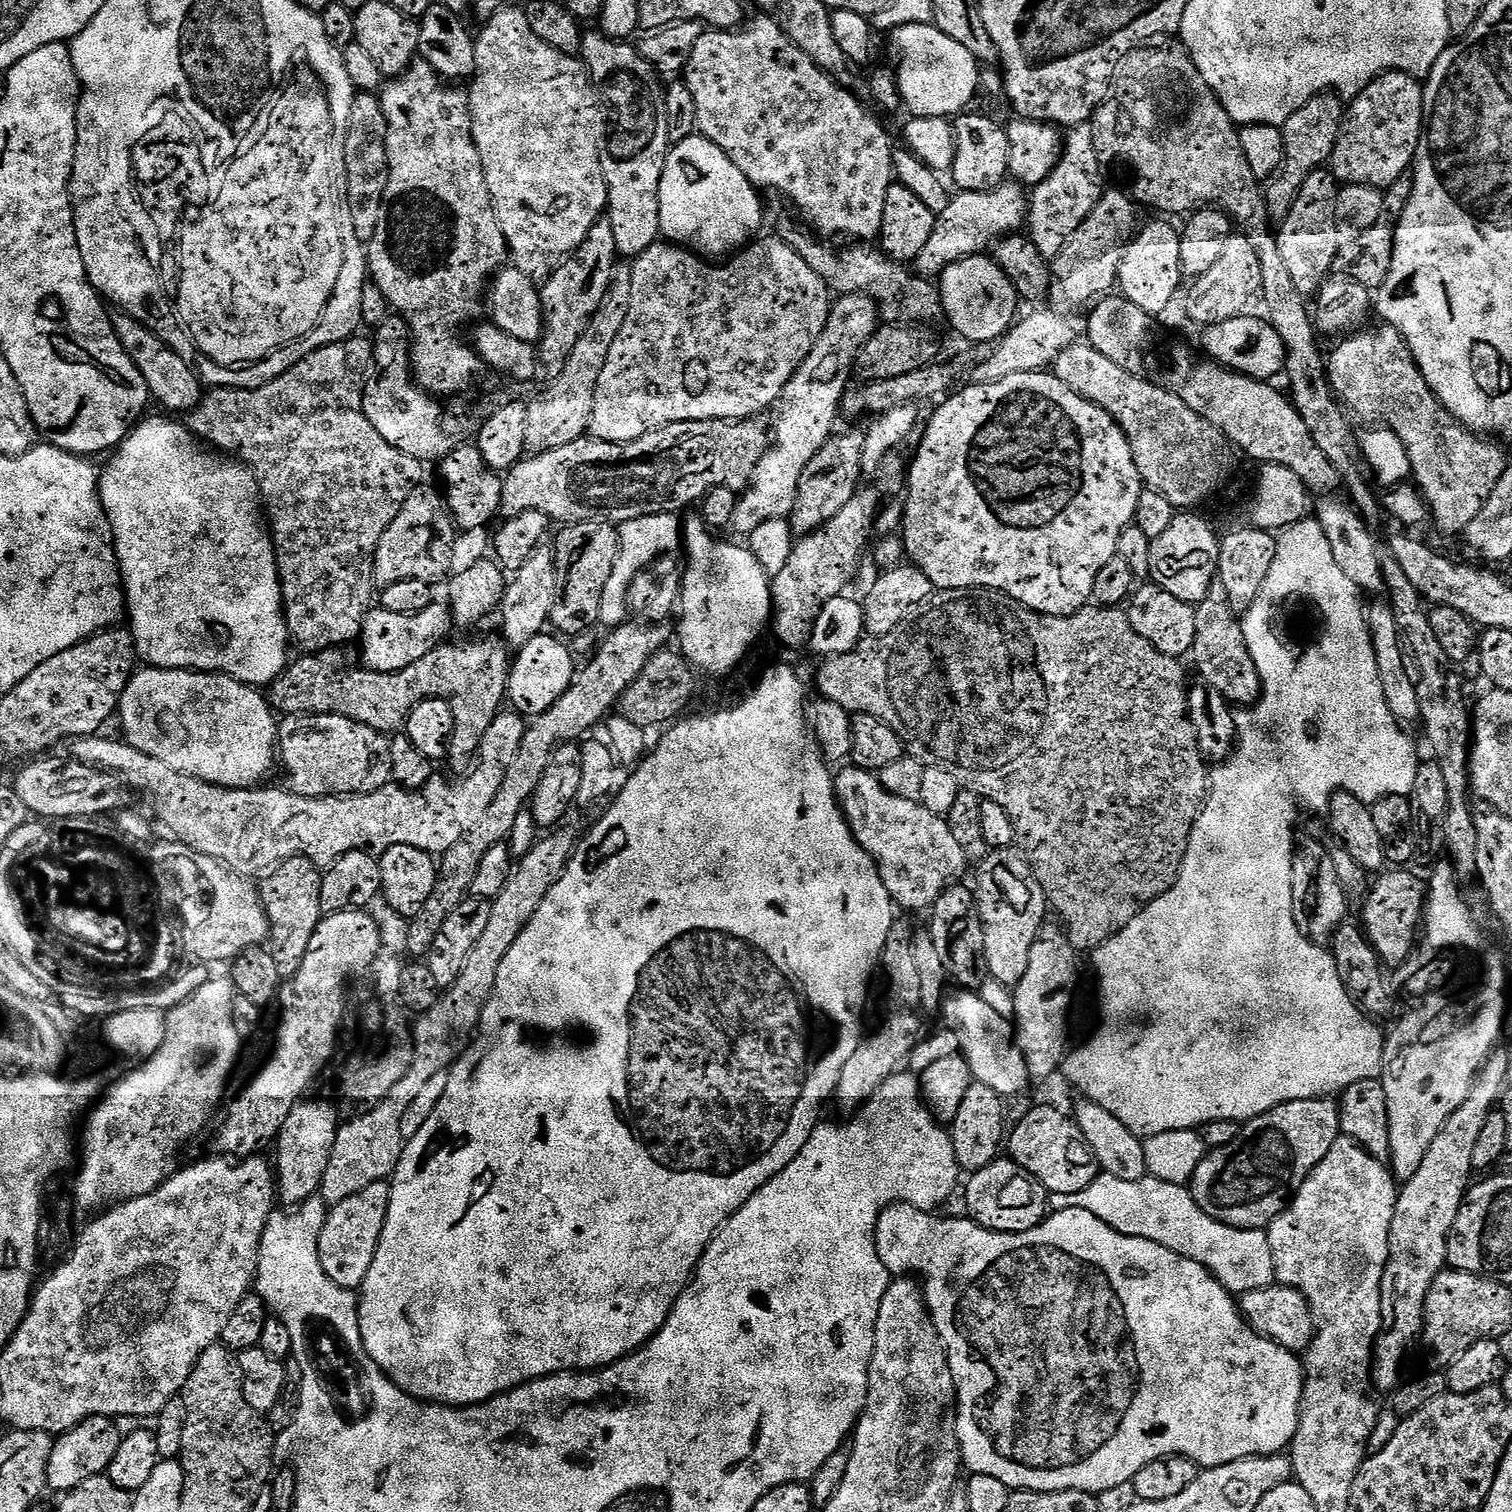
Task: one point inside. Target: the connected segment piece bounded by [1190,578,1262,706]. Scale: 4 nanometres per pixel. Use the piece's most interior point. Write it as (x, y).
(1220, 652)

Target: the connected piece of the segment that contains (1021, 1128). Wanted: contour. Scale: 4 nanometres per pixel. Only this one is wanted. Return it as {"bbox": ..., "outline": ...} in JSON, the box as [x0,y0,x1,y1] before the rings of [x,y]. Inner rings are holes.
{"bbox":[1006,1104,1098,1194],"outline":[[[1044,1104],[1041,1108],[1032,1108],[1016,1125],[1011,1125],[1006,1136],[1006,1152],[1022,1170],[1029,1172],[1049,1194],[1078,1194],[1078,1190],[1086,1190],[1090,1182],[1094,1182],[1098,1175],[1098,1165],[1082,1130],[1075,1119],[1056,1108]]]}

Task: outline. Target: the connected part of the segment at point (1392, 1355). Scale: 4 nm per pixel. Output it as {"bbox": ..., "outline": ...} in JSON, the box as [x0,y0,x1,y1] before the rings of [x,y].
{"bbox":[1372,1050,1508,1394],"outline":[[[1496,1050],[1489,1055],[1488,1059],[1483,1061],[1482,1067],[1475,1080],[1472,1081],[1472,1089],[1466,1098],[1466,1102],[1462,1102],[1462,1106],[1458,1106],[1458,1110],[1454,1110],[1454,1114],[1450,1114],[1450,1118],[1446,1118],[1446,1126],[1442,1126],[1442,1130],[1438,1130],[1438,1138],[1434,1138],[1434,1142],[1430,1142],[1430,1150],[1426,1150],[1426,1158],[1422,1158],[1422,1166],[1418,1166],[1418,1174],[1414,1174],[1414,1178],[1403,1181],[1402,1187],[1399,1189],[1396,1198],[1396,1209],[1394,1210],[1394,1222],[1390,1222],[1390,1250],[1388,1251],[1388,1265],[1384,1271],[1382,1278],[1382,1315],[1384,1315],[1384,1327],[1380,1329],[1380,1336],[1376,1340],[1376,1350],[1372,1358],[1372,1382],[1377,1389],[1380,1388],[1385,1394],[1391,1393],[1400,1387],[1402,1377],[1400,1371],[1404,1368],[1404,1359],[1408,1356],[1408,1351],[1413,1351],[1414,1345],[1419,1341],[1420,1333],[1424,1331],[1424,1307],[1426,1306],[1426,1298],[1430,1286],[1434,1282],[1434,1278],[1442,1271],[1445,1271],[1448,1262],[1448,1235],[1452,1233],[1452,1227],[1456,1221],[1456,1215],[1461,1204],[1464,1203],[1465,1195],[1470,1187],[1470,1181],[1474,1176],[1472,1163],[1474,1162],[1474,1146],[1478,1142],[1478,1134],[1482,1130],[1482,1126],[1486,1126],[1486,1118],[1501,1103],[1502,1097],[1506,1091],[1504,1083],[1508,1080],[1508,1056],[1501,1050]]]}

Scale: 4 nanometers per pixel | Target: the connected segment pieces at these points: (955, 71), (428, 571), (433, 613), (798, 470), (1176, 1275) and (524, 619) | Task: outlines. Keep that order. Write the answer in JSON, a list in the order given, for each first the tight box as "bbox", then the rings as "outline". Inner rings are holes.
[{"bbox":[890,23,982,118],"outline":[[[935,23],[902,26],[891,33],[890,40],[900,51],[900,69],[896,68],[894,73],[903,107],[909,108],[912,116],[952,118],[967,109],[964,107],[975,98],[981,87],[982,68],[966,46],[954,42],[954,38],[946,38]]]},{"bbox":[372,487,458,589],"outline":[[[417,487],[408,495],[402,510],[398,510],[398,518],[386,526],[386,534],[382,534],[378,542],[372,578],[381,589],[394,586],[394,582],[411,580],[432,584],[453,571],[458,535],[456,522],[448,511],[447,499],[437,489],[436,493],[434,489],[424,487]]]},{"bbox":[358,602,454,672],"outline":[[[434,602],[426,610],[418,614],[394,614],[390,610],[376,606],[366,614],[364,625],[360,627],[358,645],[363,667],[379,672],[397,672],[410,662],[418,662],[418,658],[426,658],[430,650],[437,644],[443,644],[449,639],[448,631],[454,628],[452,613],[440,602]]]},{"bbox":[732,292,882,534],"outline":[[[860,292],[840,296],[837,301],[829,307],[828,321],[822,334],[818,334],[818,342],[814,342],[810,354],[806,354],[802,366],[798,366],[794,378],[790,378],[784,388],[784,409],[776,424],[774,420],[774,439],[756,467],[751,484],[736,501],[736,513],[732,519],[735,531],[749,534],[771,519],[791,517],[798,498],[798,482],[802,482],[806,466],[810,466],[814,454],[818,454],[837,431],[836,415],[841,415],[844,393],[853,383],[856,357],[882,320],[876,301]]]},{"bbox":[876,1204,1304,1494],"outline":[[[892,1204],[878,1218],[876,1227],[876,1249],[878,1258],[882,1258],[882,1266],[886,1266],[889,1274],[916,1274],[920,1272],[919,1279],[923,1281],[924,1299],[928,1301],[928,1313],[932,1315],[934,1326],[940,1335],[940,1341],[944,1344],[944,1350],[948,1353],[950,1370],[956,1383],[956,1437],[960,1443],[960,1455],[962,1464],[969,1473],[990,1474],[990,1478],[998,1478],[998,1482],[1006,1482],[1006,1486],[1013,1490],[1027,1490],[1029,1492],[1091,1492],[1099,1494],[1111,1487],[1116,1487],[1132,1481],[1134,1474],[1142,1470],[1155,1460],[1161,1460],[1167,1456],[1185,1456],[1190,1458],[1201,1469],[1207,1470],[1217,1468],[1223,1464],[1229,1464],[1242,1458],[1251,1456],[1275,1456],[1283,1453],[1291,1445],[1292,1439],[1296,1437],[1298,1424],[1300,1422],[1300,1409],[1304,1403],[1304,1365],[1301,1357],[1297,1353],[1286,1350],[1282,1346],[1275,1344],[1273,1340],[1268,1340],[1264,1336],[1258,1335],[1255,1330],[1248,1325],[1244,1318],[1244,1313],[1240,1310],[1237,1297],[1228,1289],[1223,1288],[1216,1277],[1209,1272],[1206,1266],[1194,1262],[1190,1258],[1182,1258],[1182,1254],[1174,1254],[1174,1250],[1166,1250],[1166,1246],[1158,1246],[1158,1242],[1150,1242],[1146,1238],[1134,1238],[1126,1234],[1118,1234],[1106,1222],[1094,1218],[1086,1210],[1077,1208],[1061,1208],[1053,1211],[1051,1215],[1043,1220],[1034,1230],[1025,1232],[991,1232],[988,1228],[983,1228],[971,1218],[964,1220],[939,1220],[932,1212],[923,1212],[920,1208],[915,1208],[909,1204]]]},{"bbox":[498,546,558,650],"outline":[[[541,546],[507,581],[504,596],[500,599],[498,617],[504,623],[502,639],[509,649],[519,650],[530,638],[541,635],[549,627],[554,606],[554,594],[558,590],[558,574],[553,549]]]}]

